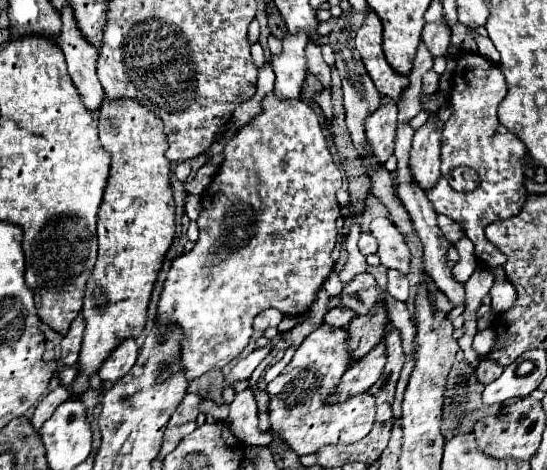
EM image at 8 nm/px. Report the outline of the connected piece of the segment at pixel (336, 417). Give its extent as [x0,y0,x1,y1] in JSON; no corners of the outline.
[266,324,374,454]

